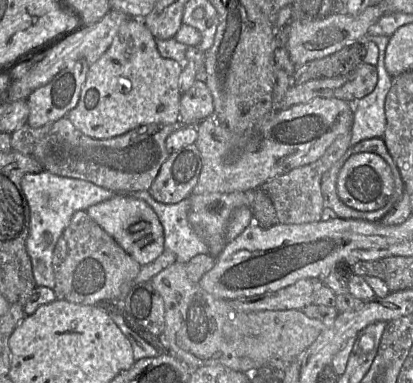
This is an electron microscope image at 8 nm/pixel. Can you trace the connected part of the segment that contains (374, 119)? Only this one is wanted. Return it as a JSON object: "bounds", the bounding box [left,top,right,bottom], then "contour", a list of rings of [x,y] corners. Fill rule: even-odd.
{"bounds":[350,36,392,146],"contour":[[[367,36],[378,46],[379,55],[376,64],[378,81],[375,89],[359,101],[350,101],[354,113],[351,127],[351,146],[371,138],[383,138],[386,129],[385,99],[390,90],[392,77],[385,68],[385,50],[390,37]]]}

